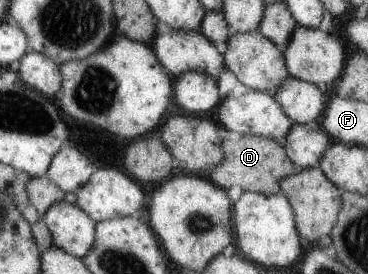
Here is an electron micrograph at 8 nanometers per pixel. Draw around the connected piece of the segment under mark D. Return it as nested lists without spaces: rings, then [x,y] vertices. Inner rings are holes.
[[[230,132],[225,139],[222,139],[221,149],[225,158],[223,163],[214,167],[206,177],[213,185],[224,191],[237,186],[243,191],[266,196],[277,195],[280,192],[280,179],[284,180],[286,177],[299,173],[299,170],[287,157],[282,142],[276,140]]]

